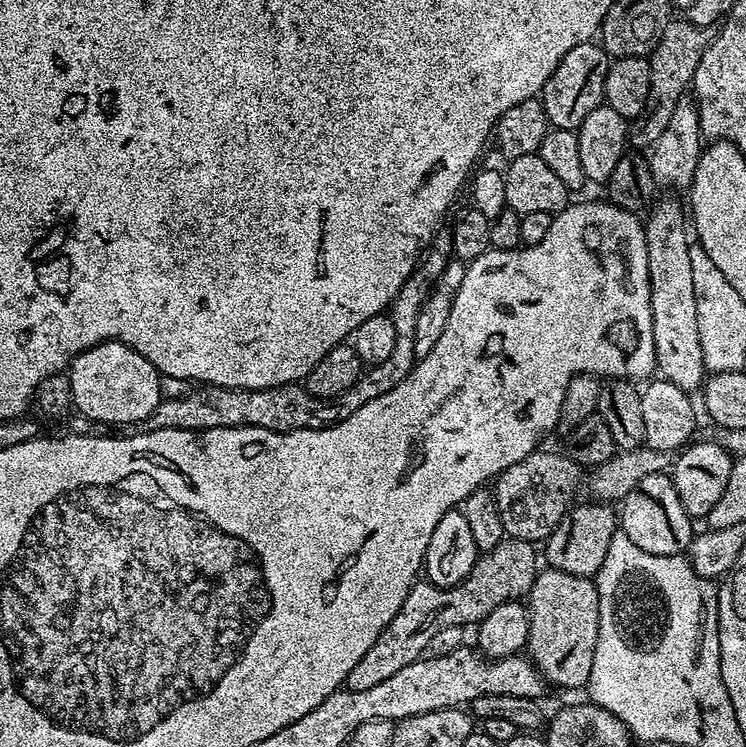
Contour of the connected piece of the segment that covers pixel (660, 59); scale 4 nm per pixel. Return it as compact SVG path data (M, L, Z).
M684 18L673 19L668 23L656 49L647 57L650 66L650 94L646 98L642 114L638 114L628 126L628 142L633 149L648 150L658 142L658 137L662 135L662 130L666 130L678 102L689 91L694 70L698 70L698 62L710 42L714 42L717 31L717 26L699 28Z

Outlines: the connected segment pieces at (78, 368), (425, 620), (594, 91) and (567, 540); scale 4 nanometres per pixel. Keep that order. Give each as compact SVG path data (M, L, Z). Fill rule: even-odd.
M117 340L80 352L66 369L75 411L100 424L127 426L142 422L161 402L160 373L142 354Z
M505 538L498 542L498 546L494 546L494 550L483 553L477 559L476 565L461 584L455 584L453 588L439 588L427 582L413 584L398 614L390 618L382 634L378 634L374 646L370 646L370 650L362 654L358 666L350 670L346 681L347 691L370 690L378 686L378 682L398 674L402 666L410 666L410 662L425 651L428 637L438 630L479 625L486 614L490 614L490 610L511 600L519 601L527 597L536 581L536 556L538 560L538 548L533 541Z
M596 42L574 46L574 50L564 55L562 62L558 62L554 74L550 74L542 93L542 103L552 128L579 129L586 114L590 114L590 110L604 103L604 87L609 63L608 53Z
M591 502L592 504L584 504L573 507L568 515L562 518L562 522L558 522L558 526L550 533L547 540L542 544L542 556L546 561L547 567L557 568L566 574L574 574L575 576L595 577L596 572L602 566L602 561L606 559L606 550L610 550L610 538L614 538L614 534L618 530L618 512L611 503L608 502Z

